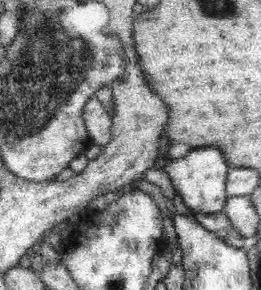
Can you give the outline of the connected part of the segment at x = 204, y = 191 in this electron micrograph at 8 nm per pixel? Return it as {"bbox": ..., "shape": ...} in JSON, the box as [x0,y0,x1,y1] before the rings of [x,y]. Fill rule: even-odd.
{"bbox":[164,148,229,215],"shape":[[[197,148],[190,150],[184,157],[172,159],[164,170],[171,176],[179,196],[185,200],[189,210],[197,210],[205,215],[222,212],[226,206],[228,195],[226,194],[226,181],[229,166],[225,164],[225,158],[217,148]]]}

